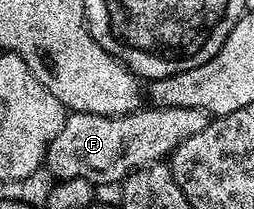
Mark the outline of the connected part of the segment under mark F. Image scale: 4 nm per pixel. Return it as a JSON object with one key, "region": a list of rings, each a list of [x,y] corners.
{"region":[[[199,108],[138,109],[130,115],[92,115],[72,112],[63,129],[51,141],[44,166],[54,180],[85,179],[88,183],[121,183],[133,171],[160,163],[187,137],[203,133],[211,121],[208,111]]]}

